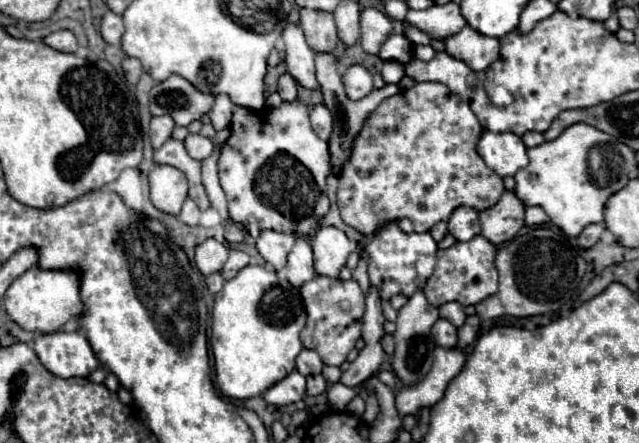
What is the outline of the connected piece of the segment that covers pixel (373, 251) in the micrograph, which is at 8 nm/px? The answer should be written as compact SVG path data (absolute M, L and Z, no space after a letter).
M390 222L382 232L378 232L364 248L370 254L370 264L368 264L368 274L370 282L374 286L380 286L380 296L384 300L390 300L396 294L412 296L416 290L424 288L426 280L432 276L434 266L436 266L436 252L438 246L434 238L424 232L424 234L404 234L396 226L396 222Z

